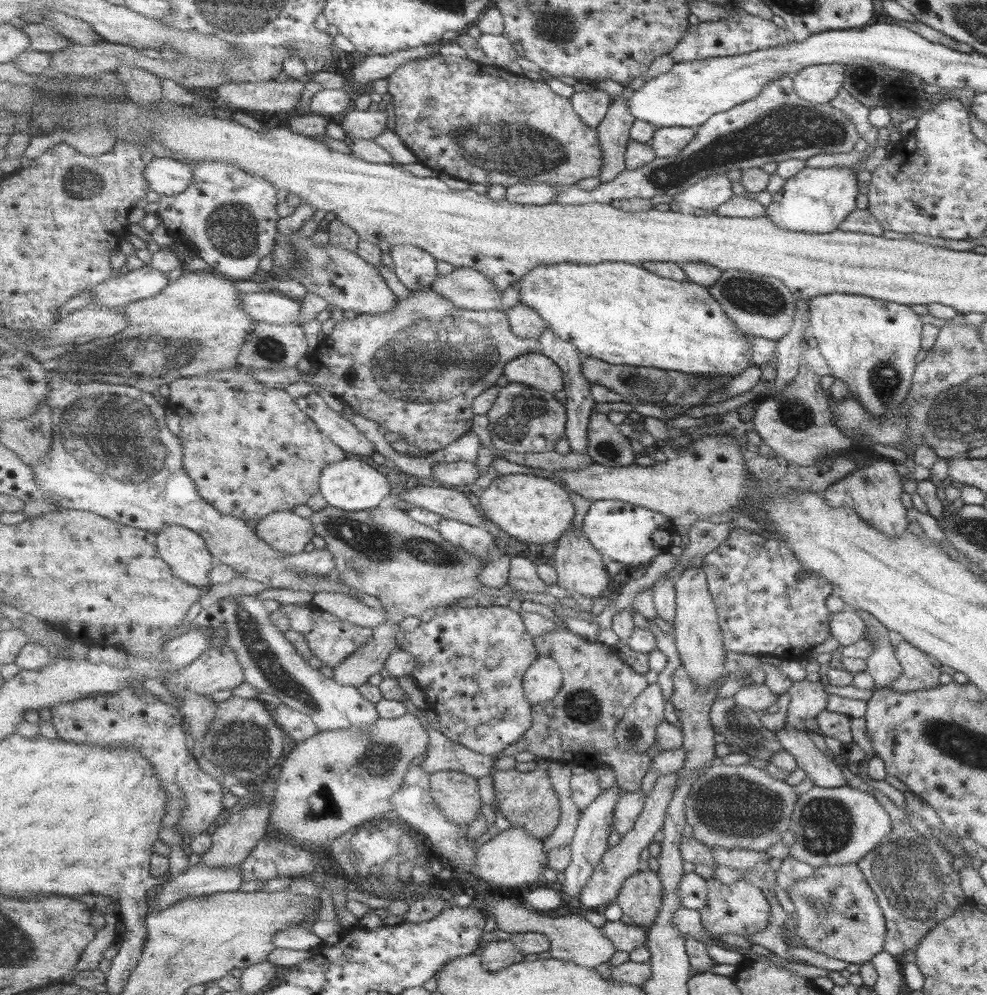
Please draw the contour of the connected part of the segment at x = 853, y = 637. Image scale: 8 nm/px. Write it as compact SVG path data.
M856 611L834 612L830 613L829 617L831 636L835 638L839 644L844 646L854 644L866 634L867 628L865 622Z

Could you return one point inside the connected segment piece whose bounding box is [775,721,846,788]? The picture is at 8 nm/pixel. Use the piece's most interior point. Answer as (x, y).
(822, 770)

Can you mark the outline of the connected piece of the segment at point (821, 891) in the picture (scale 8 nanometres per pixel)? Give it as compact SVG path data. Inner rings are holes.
M857 863L815 867L813 876L797 880L791 890L798 892L800 900L809 900L806 940L809 949L859 965L869 963L874 955L883 952L886 942L885 918L875 892Z

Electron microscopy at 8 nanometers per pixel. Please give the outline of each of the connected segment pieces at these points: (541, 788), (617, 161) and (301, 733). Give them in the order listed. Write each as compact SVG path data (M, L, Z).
M539 767L534 771L520 772L517 769L497 771L494 776L496 794L500 798L502 812L513 826L524 827L538 838L547 839L560 824L562 806L558 792L552 784L552 778L546 768Z
M618 98L611 106L609 115L604 123L597 129L601 136L602 146L605 150L605 168L599 178L604 183L616 180L627 169L627 152L630 141L633 139L632 128L637 122L636 116L630 112L630 98Z
M286 703L272 708L276 720L285 729L287 735L297 741L298 744L308 741L308 739L318 735L322 731L312 716L292 708Z

